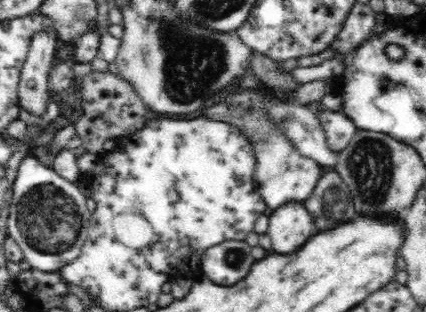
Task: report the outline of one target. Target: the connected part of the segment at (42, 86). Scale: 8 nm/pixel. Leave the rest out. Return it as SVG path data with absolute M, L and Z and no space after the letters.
M37 33L30 42L28 54L20 72L18 105L33 116L45 116L50 100L49 72L55 55L57 34Z

